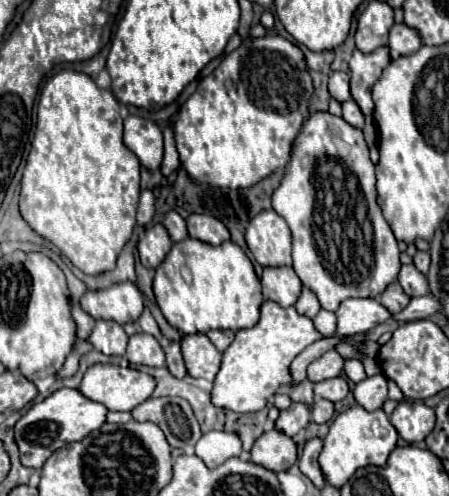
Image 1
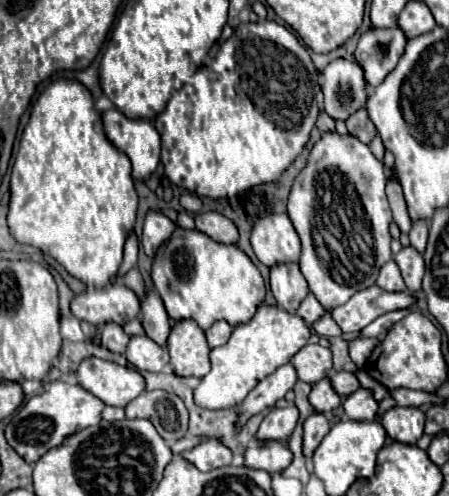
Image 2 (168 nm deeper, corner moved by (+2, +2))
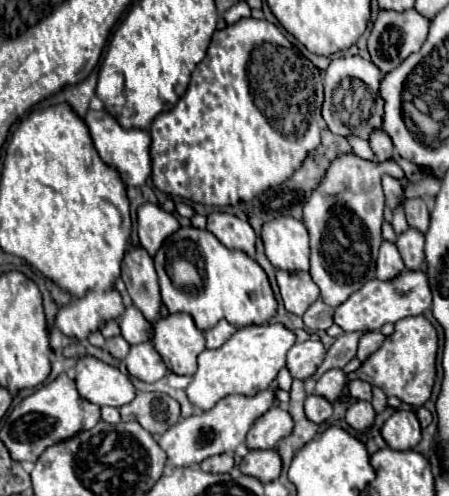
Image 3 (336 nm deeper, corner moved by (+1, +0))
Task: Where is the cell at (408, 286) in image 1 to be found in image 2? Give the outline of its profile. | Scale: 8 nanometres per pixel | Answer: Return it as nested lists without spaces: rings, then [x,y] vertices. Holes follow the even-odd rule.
[[[409,245],[409,247],[403,247],[393,259],[401,269],[401,275],[403,275],[403,281],[407,285],[407,289],[413,291],[413,293],[419,291],[421,289],[421,279],[423,279],[423,273],[425,273],[423,255],[417,253],[417,249],[413,249]]]

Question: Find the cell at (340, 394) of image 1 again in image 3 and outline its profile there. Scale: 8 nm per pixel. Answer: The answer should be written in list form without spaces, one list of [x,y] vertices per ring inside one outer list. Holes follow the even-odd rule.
[[[352,379],[348,383],[348,395],[352,399],[364,399],[364,401],[370,401],[372,399],[372,385],[368,381],[362,381],[362,379]]]

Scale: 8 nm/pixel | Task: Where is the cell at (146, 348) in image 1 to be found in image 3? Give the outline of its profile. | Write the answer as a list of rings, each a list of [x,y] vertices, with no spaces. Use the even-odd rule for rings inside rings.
[[[150,341],[132,345],[124,363],[126,363],[130,375],[134,375],[146,383],[154,383],[154,381],[162,379],[168,371],[168,367],[164,365],[162,357],[158,355],[158,351],[154,349],[154,345]]]

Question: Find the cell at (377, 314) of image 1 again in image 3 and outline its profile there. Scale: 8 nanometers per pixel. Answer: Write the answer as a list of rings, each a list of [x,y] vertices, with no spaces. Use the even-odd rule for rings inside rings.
[[[406,271],[398,275],[398,279],[392,281],[378,281],[372,279],[368,281],[362,289],[352,293],[348,301],[336,307],[334,311],[334,323],[342,327],[342,331],[360,331],[360,329],[372,329],[380,331],[384,323],[396,323],[398,319],[404,319],[408,315],[420,315],[432,305],[432,293],[426,281],[426,275],[422,271]]]

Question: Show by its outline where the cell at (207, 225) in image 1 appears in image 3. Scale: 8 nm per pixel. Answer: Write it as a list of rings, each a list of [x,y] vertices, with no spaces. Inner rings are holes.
[[[210,213],[206,229],[214,233],[218,241],[228,249],[240,249],[250,257],[254,255],[256,235],[248,221],[242,221],[236,215],[228,215],[228,213]]]

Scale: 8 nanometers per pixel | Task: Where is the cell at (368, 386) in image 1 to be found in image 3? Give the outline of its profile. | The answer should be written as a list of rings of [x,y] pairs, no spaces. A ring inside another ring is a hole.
[[[354,401],[346,411],[346,421],[356,431],[370,427],[374,423],[374,419],[376,419],[376,411],[370,401]]]

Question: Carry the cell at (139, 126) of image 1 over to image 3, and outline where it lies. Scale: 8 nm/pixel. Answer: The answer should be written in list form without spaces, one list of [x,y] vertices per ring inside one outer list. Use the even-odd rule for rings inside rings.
[[[88,111],[84,121],[90,129],[94,147],[98,149],[100,157],[120,173],[122,181],[126,185],[144,185],[152,173],[152,157],[150,157],[152,139],[150,139],[150,133],[144,129],[124,129],[108,111]]]

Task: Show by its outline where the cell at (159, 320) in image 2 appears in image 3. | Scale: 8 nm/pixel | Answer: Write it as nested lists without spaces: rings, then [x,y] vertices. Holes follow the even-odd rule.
[[[130,247],[122,261],[122,279],[126,283],[132,303],[142,311],[146,321],[154,323],[160,317],[162,297],[158,287],[158,275],[154,263],[146,251]]]

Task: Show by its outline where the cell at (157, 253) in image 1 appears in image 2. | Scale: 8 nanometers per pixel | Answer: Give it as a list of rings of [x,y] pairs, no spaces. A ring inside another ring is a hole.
[[[149,211],[145,217],[143,235],[141,235],[141,245],[145,249],[145,255],[153,257],[155,251],[159,249],[159,245],[163,245],[171,237],[175,227],[177,225],[169,217],[165,217],[163,213]]]

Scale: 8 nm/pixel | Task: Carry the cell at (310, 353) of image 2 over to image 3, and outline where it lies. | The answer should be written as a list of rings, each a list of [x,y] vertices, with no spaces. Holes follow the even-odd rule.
[[[304,341],[296,343],[288,351],[288,361],[286,367],[292,373],[294,379],[308,379],[316,373],[316,369],[322,365],[326,357],[326,349],[320,341]]]

